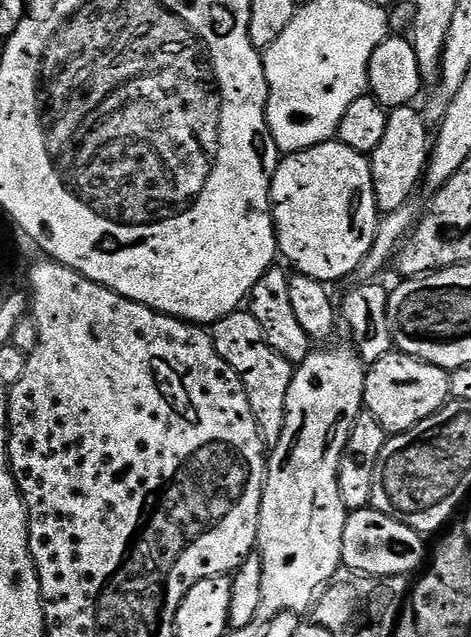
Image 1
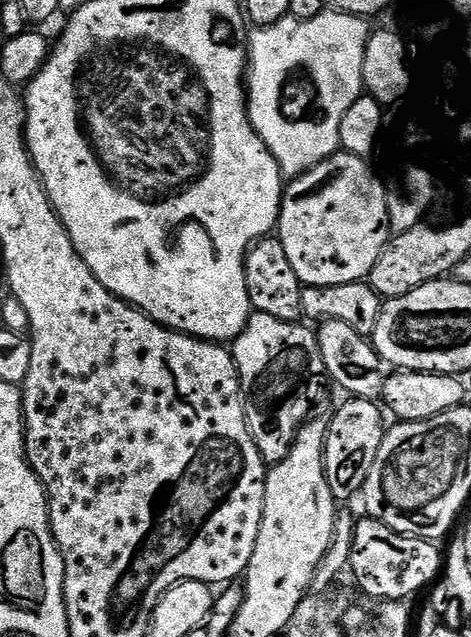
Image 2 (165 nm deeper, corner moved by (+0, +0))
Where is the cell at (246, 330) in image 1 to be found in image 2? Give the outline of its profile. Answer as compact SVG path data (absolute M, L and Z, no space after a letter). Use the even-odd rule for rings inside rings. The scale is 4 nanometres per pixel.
M253 311L248 325L230 344L232 360L240 375L240 397L244 399L248 433L268 466L283 462L296 433L313 415L311 392L319 386L324 372L316 335L313 329L302 325Z

